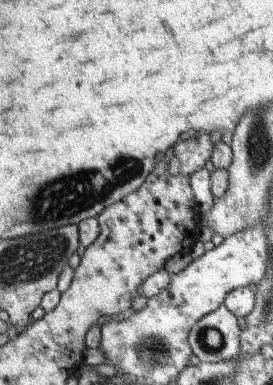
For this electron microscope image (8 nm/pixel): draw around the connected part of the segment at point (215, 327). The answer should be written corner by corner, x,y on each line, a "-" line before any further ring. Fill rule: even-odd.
223,305
192,327
188,342
201,362
225,361
238,355
241,329
237,318

